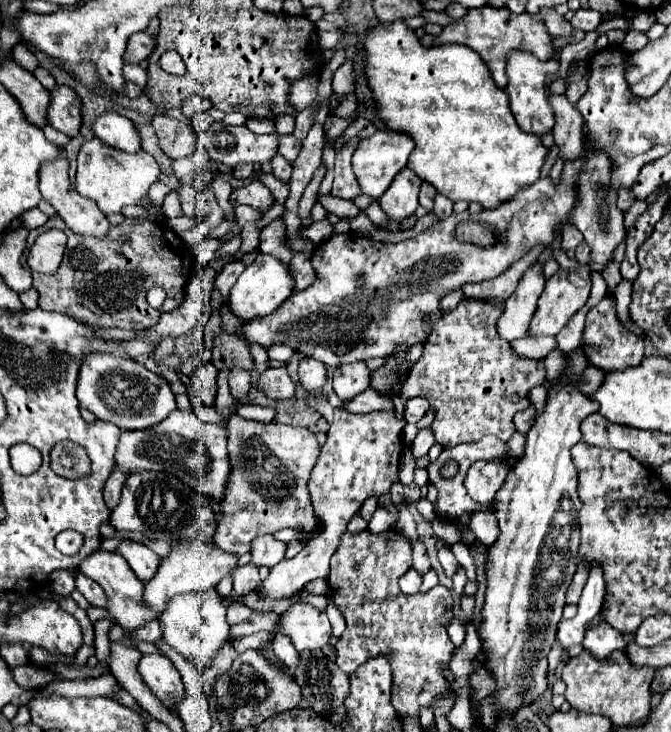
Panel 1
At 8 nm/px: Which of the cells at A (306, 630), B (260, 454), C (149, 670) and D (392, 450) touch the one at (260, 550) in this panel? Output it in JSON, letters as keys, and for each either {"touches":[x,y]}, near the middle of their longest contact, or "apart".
{"A":"apart","B":{"touches":[256,537]},"C":"apart","D":{"touches":[277,562]}}

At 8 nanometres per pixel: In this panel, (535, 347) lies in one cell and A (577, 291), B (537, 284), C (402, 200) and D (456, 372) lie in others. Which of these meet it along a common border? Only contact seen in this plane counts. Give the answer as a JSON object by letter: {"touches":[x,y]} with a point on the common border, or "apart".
{"A":{"touches":[542,336]},"B":{"touches":[519,338]},"C":"apart","D":{"touches":[522,356]}}

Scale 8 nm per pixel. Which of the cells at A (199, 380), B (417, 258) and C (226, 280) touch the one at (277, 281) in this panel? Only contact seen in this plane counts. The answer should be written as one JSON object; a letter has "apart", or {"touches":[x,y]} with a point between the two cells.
{"A":"apart","B":{"touches":[267,315]},"C":{"touches":[234,284]}}

